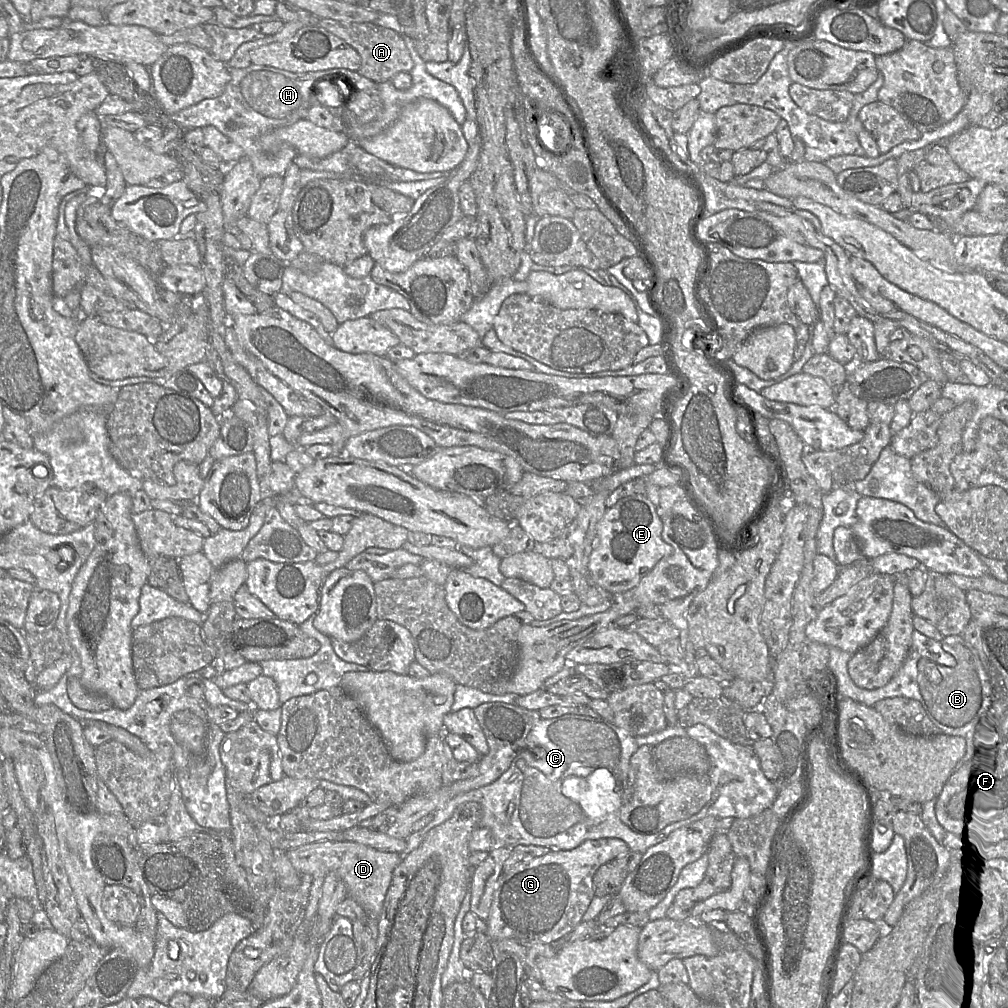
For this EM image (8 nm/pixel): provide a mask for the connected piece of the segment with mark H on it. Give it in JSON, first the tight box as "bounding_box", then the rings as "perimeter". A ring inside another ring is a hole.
{"bounding_box":[170,64,339,178],"perimeter":[[[251,64],[246,68],[228,67],[231,80],[222,95],[203,99],[197,104],[170,115],[170,117],[183,130],[203,128],[208,125],[216,127],[243,149],[244,156],[252,162],[253,169],[259,178],[284,177],[298,152],[292,145],[283,144],[276,154],[269,155],[262,150],[259,138],[271,130],[290,126],[305,119],[313,102],[315,84],[321,79],[334,79],[335,70],[339,69],[295,73],[256,64]],[[228,122],[234,122],[238,127],[233,130],[229,129]]]}

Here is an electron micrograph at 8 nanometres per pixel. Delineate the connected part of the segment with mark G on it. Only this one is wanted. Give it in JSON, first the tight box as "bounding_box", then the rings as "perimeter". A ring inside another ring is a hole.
{"bounding_box":[484,838,629,943],"perimeter":[[[618,838],[591,839],[571,850],[551,850],[543,856],[518,863],[509,873],[501,873],[496,882],[484,933],[491,942],[514,939],[529,943],[556,943],[582,921],[595,897],[593,877],[598,868],[628,851],[629,846]]]}

